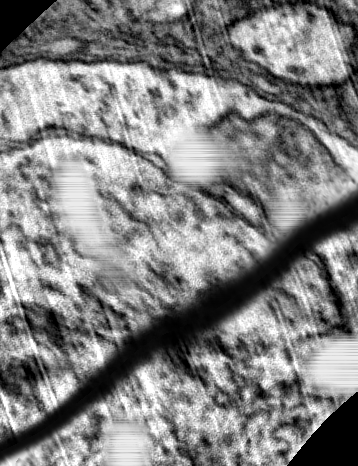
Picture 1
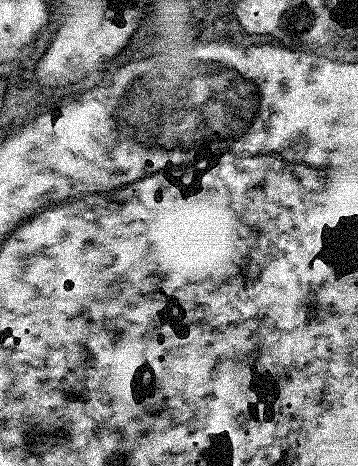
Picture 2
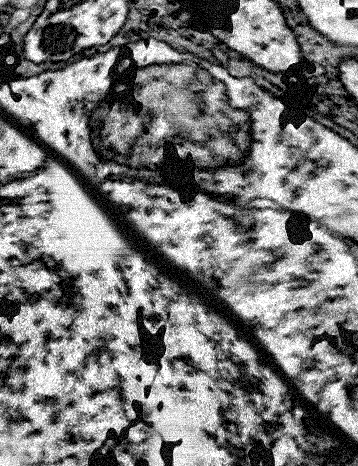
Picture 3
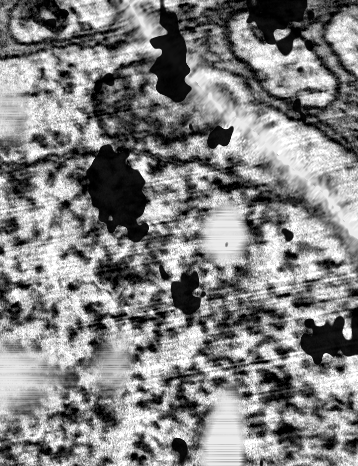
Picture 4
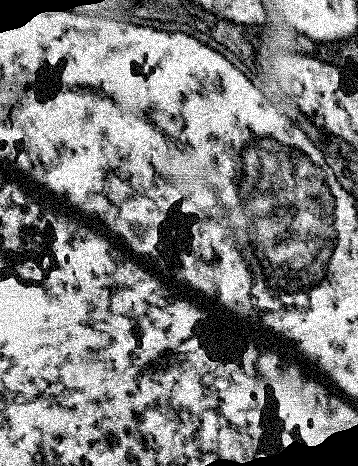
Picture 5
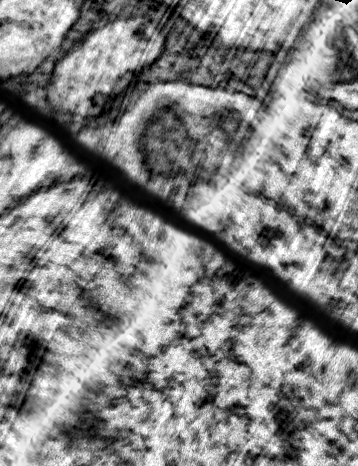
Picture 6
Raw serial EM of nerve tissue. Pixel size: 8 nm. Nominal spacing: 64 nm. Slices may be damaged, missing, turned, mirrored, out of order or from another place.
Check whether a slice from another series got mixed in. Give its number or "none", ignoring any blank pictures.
none

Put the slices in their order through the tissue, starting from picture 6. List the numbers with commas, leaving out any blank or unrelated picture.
6, 4, 2, 5, 3, 1

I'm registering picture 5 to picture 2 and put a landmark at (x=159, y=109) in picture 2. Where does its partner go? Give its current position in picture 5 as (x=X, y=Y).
(x=280, y=187)

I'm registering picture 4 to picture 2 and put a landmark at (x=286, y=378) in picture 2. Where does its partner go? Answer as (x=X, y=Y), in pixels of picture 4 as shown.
(x=66, y=377)

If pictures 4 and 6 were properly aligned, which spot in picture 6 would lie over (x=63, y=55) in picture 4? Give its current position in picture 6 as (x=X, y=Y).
(x=317, y=110)

